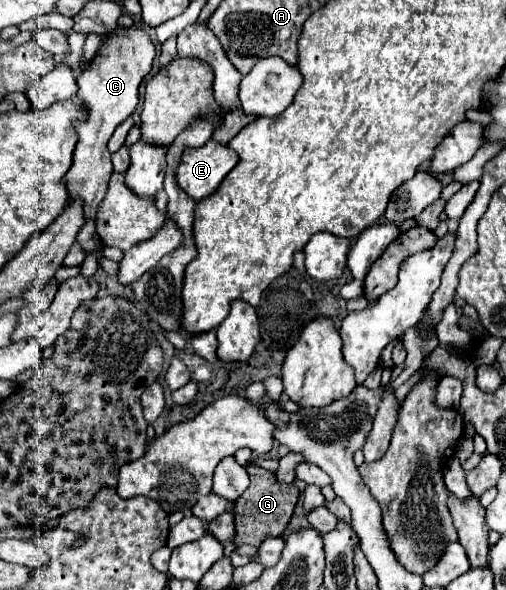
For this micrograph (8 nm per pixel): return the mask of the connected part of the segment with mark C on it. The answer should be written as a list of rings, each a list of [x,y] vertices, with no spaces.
[[[133,25],[133,27],[117,27],[105,39],[97,57],[89,63],[89,67],[77,77],[79,93],[77,97],[87,105],[87,121],[75,123],[79,133],[79,141],[73,153],[73,165],[65,175],[65,185],[69,197],[81,197],[85,201],[85,219],[95,219],[97,207],[105,197],[109,175],[113,173],[111,153],[107,151],[107,141],[117,129],[121,121],[133,115],[139,103],[139,85],[145,75],[151,71],[155,59],[155,45],[151,43],[149,35]]]

